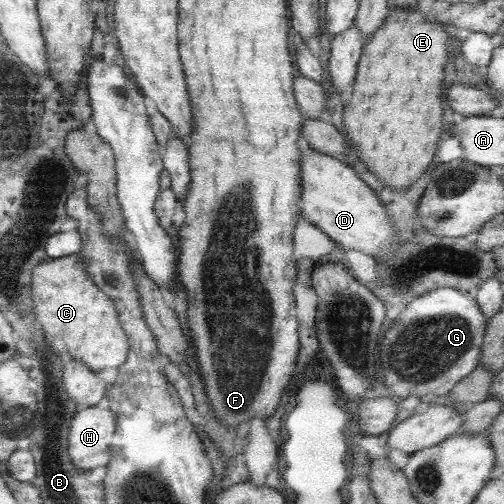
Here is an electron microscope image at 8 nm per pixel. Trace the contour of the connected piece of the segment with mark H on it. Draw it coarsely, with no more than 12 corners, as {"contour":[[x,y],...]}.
{"contour":[[77,411],[68,426],[71,464],[105,466],[115,440],[114,413]]}

